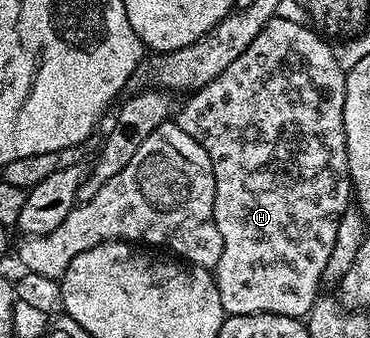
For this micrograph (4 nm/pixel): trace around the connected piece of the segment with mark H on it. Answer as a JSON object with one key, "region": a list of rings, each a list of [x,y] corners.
{"region":[[[274,16],[271,21],[252,39],[248,51],[240,55],[212,83],[203,89],[196,89],[185,98],[182,110],[177,110],[176,124],[182,128],[204,151],[208,151],[208,159],[212,159],[214,168],[214,218],[220,231],[220,239],[224,239],[224,251],[220,251],[220,263],[216,266],[216,280],[220,291],[220,303],[228,315],[252,315],[253,313],[271,313],[285,317],[305,318],[320,296],[318,284],[323,284],[322,272],[328,263],[328,255],[332,255],[332,243],[336,243],[336,223],[340,223],[340,215],[351,208],[352,186],[348,171],[348,147],[344,135],[344,95],[346,94],[347,70],[340,60],[339,54],[325,41],[321,32],[315,31],[309,24],[293,22]]]}

